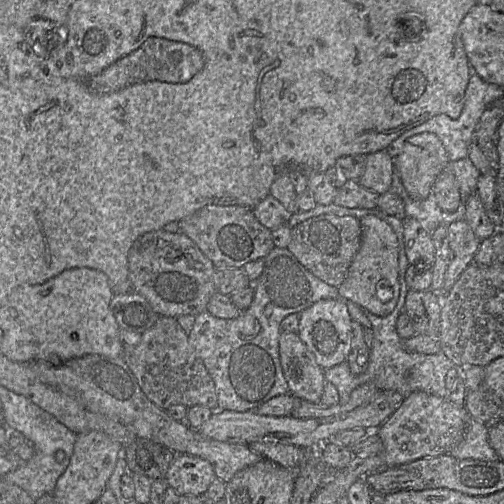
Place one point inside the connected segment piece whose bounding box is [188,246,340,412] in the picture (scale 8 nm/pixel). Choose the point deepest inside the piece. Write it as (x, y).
(241, 355)

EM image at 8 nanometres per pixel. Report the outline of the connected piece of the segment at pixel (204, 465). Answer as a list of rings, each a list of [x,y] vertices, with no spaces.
[[[177,454],[165,481],[180,495],[202,495],[216,477],[212,464],[201,457]]]

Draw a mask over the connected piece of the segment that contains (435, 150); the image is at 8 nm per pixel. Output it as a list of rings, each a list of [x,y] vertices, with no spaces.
[[[423,132],[408,138],[393,161],[410,197],[423,200],[430,194],[449,158],[437,135]]]

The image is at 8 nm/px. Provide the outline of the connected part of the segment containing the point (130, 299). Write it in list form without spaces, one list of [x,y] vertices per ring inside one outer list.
[[[131,291],[126,294],[115,294],[111,309],[121,329],[143,334],[159,319],[147,299]]]

